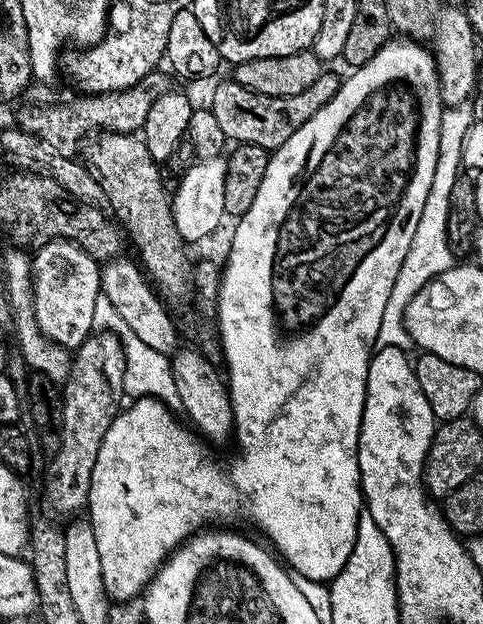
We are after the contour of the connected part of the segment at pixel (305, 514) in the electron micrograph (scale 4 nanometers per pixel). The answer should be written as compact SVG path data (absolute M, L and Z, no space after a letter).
M391 39L386 46L380 51L376 51L376 55L372 55L372 59L368 59L368 63L357 66L353 70L354 73L350 78L343 80L338 86L336 95L332 95L332 99L328 103L324 103L324 107L320 107L320 111L316 111L316 115L312 115L312 119L308 119L308 123L304 123L289 139L270 153L270 162L268 163L268 171L264 171L264 179L260 182L260 191L256 191L256 199L252 199L252 207L248 207L248 211L244 216L237 218L234 229L234 238L230 241L230 254L224 261L224 268L221 270L221 281L218 287L218 310L216 314L216 337L222 340L222 353L226 356L226 369L224 365L224 373L228 378L228 388L230 390L230 402L232 403L232 411L234 412L234 428L232 437L238 440L239 457L230 465L230 474L226 474L220 466L214 461L206 458L206 453L202 450L202 445L198 441L194 441L195 434L191 432L185 424L181 425L177 421L175 414L170 406L165 405L163 401L157 401L155 397L139 397L131 400L130 406L123 408L119 412L118 417L112 423L112 427L108 427L108 435L104 435L104 443L100 443L100 455L96 455L96 467L92 467L92 483L90 484L90 499L88 502L88 519L92 523L92 531L96 535L96 547L100 551L100 572L104 575L104 587L106 588L106 596L111 602L130 601L134 596L141 594L146 586L150 584L151 579L158 574L158 568L165 563L166 558L183 544L187 539L194 536L203 527L209 526L211 523L222 523L218 521L226 521L229 517L234 517L238 512L242 512L268 540L272 546L273 552L299 578L307 577L310 581L323 581L329 583L334 580L336 575L340 575L340 571L344 567L344 563L348 563L348 555L352 555L352 547L356 543L356 527L358 526L358 515L363 512L364 498L362 496L362 480L360 479L360 467L358 466L358 436L360 435L360 423L364 415L364 399L366 398L366 384L368 383L368 367L370 359L376 349L377 332L380 331L380 323L384 316L384 309L387 306L388 295L392 293L392 285L396 282L399 274L400 265L404 263L405 256L408 255L409 247L412 245L413 236L416 232L416 223L420 223L420 215L424 211L424 202L428 200L428 191L432 191L432 175L436 175L436 163L438 162L438 151L440 149L440 119L442 118L442 92L440 91L440 83L438 82L438 72L434 66L434 55L430 52L425 44L419 43L413 39Z

